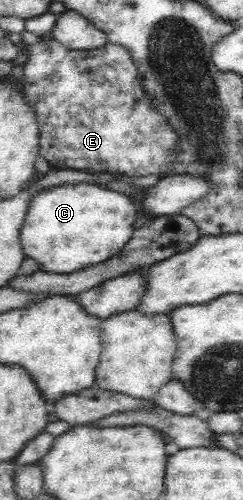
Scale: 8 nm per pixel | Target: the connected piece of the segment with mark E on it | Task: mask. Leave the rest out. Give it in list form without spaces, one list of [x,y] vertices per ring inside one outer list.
[[[54,38],[23,48],[28,56],[23,63],[21,86],[26,99],[32,101],[40,125],[42,158],[56,168],[116,172],[130,177],[167,174],[176,160],[180,137],[144,91],[140,72],[127,48],[108,41],[100,48],[72,50]]]

